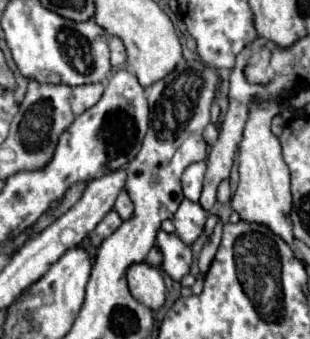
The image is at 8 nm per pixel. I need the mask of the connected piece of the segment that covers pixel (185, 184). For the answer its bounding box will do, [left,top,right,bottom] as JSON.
[182,162,206,202]

